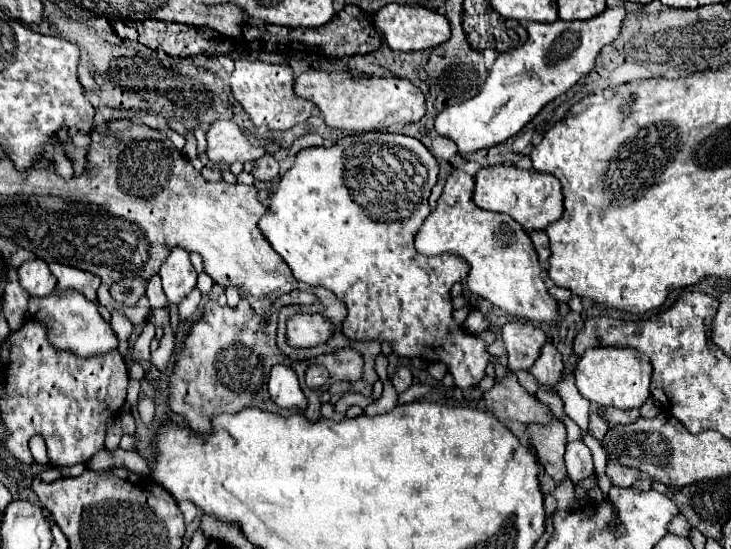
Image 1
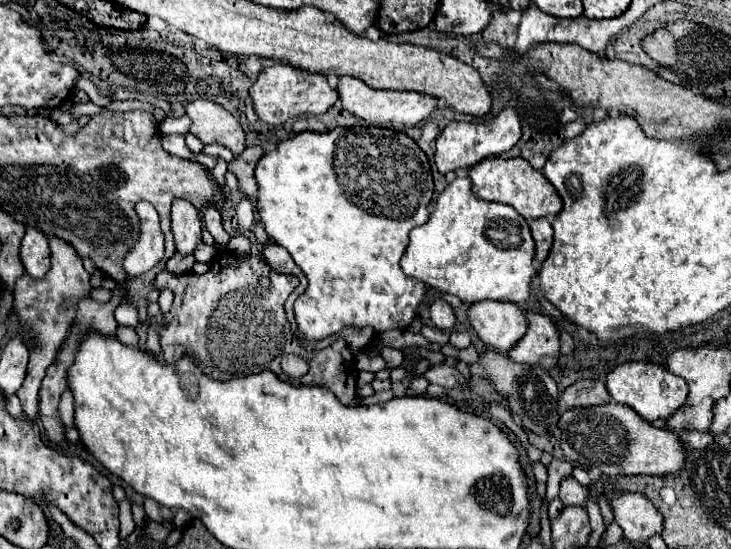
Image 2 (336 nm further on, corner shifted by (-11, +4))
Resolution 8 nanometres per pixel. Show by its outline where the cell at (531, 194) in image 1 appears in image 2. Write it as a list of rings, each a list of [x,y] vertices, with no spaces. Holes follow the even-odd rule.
[[[485,158],[469,170],[473,182],[473,192],[489,202],[503,202],[513,206],[523,218],[551,218],[561,212],[561,196],[553,184],[543,176],[543,172],[531,168],[523,158]]]

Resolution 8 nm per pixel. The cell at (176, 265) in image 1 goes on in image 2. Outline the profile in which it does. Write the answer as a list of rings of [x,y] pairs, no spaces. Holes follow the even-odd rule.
[[[175,198],[171,206],[171,230],[175,236],[175,248],[179,254],[193,254],[201,242],[201,216],[185,200]]]

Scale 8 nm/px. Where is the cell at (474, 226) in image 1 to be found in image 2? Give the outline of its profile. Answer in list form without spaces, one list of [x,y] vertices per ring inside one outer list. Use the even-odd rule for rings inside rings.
[[[455,178],[455,180],[441,192],[441,196],[437,198],[435,208],[433,208],[433,212],[431,212],[431,218],[429,218],[423,226],[413,228],[411,234],[409,234],[409,238],[411,238],[411,242],[409,242],[409,246],[407,246],[407,250],[405,250],[403,258],[401,258],[401,268],[403,268],[403,272],[405,272],[407,276],[413,276],[413,278],[429,284],[431,288],[435,288],[435,290],[439,290],[439,292],[453,294],[453,296],[461,298],[463,302],[467,302],[467,304],[475,304],[475,302],[481,302],[481,300],[507,300],[507,302],[523,304],[523,302],[529,298],[529,294],[531,294],[531,278],[533,278],[537,272],[535,272],[535,268],[533,268],[535,240],[533,240],[533,236],[531,236],[531,228],[529,228],[527,220],[525,220],[521,214],[517,214],[515,208],[511,208],[511,206],[507,206],[507,204],[485,202],[485,200],[477,198],[477,196],[471,192],[471,180],[469,180],[469,178]]]

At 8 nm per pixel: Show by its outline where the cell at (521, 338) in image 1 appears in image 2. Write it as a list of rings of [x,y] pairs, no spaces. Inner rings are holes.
[[[483,300],[473,304],[467,314],[477,336],[501,354],[509,354],[527,332],[525,308],[513,302]]]

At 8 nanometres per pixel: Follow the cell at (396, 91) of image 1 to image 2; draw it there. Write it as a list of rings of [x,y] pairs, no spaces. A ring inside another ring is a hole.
[[[343,76],[339,80],[339,98],[343,102],[343,110],[351,112],[353,116],[359,116],[367,120],[371,126],[385,126],[389,122],[401,122],[405,126],[415,126],[419,122],[425,122],[431,118],[431,112],[437,106],[437,100],[427,94],[419,92],[395,92],[395,90],[373,90],[367,84],[363,84],[357,78]]]

